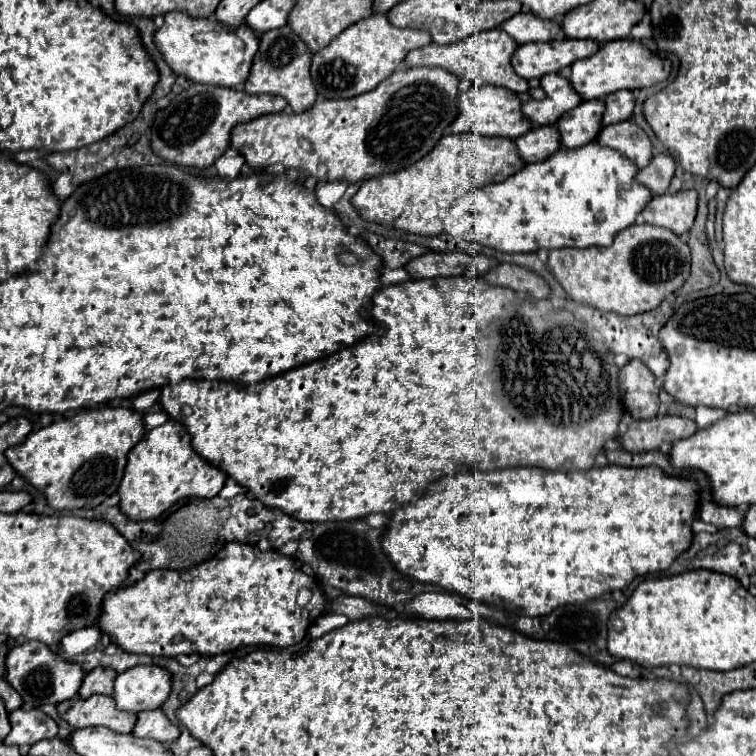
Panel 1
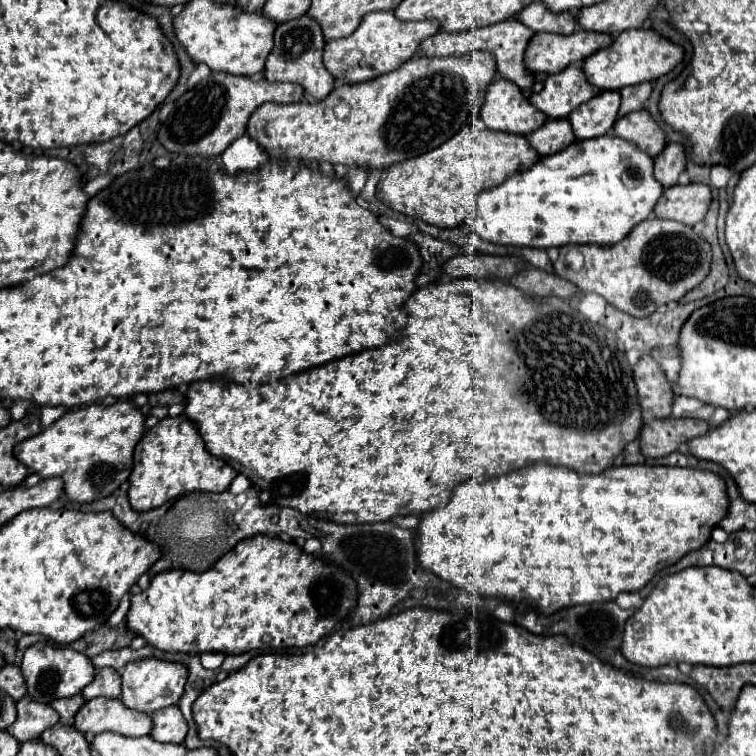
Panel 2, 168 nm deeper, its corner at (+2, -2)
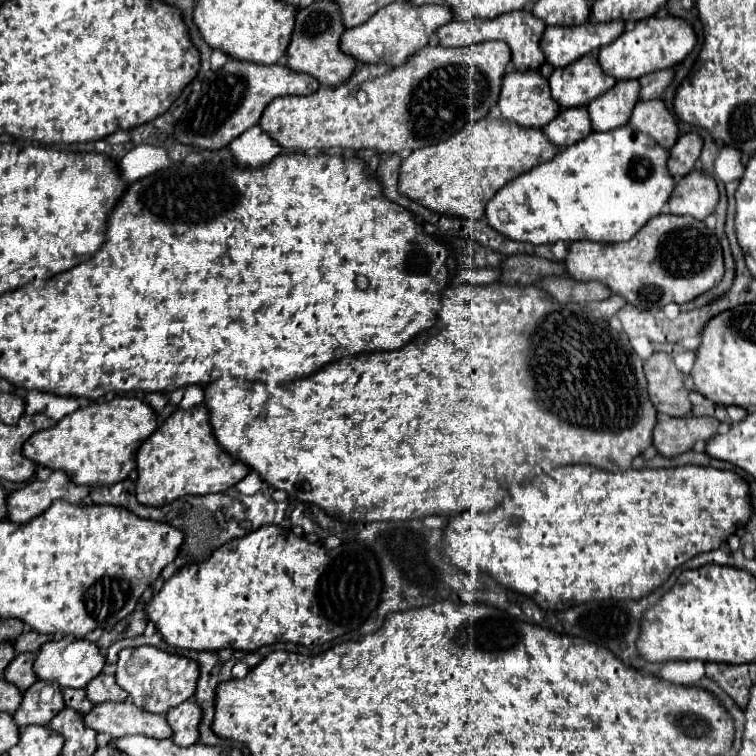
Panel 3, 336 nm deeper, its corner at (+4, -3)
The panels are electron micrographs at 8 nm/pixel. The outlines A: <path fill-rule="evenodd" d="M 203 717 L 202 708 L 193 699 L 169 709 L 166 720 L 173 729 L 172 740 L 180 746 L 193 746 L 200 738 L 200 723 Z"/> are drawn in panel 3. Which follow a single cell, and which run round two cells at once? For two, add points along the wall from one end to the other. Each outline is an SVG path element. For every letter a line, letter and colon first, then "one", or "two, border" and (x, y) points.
A: one

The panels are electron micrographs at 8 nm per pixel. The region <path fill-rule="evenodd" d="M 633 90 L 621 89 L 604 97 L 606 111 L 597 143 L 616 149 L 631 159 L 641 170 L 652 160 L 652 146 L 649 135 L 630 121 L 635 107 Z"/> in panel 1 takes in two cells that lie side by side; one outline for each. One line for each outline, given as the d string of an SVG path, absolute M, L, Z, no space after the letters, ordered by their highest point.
M621 89L604 97L606 111L603 114L602 126L630 120L635 107L633 90Z
M630 120L602 126L597 143L616 149L634 161L640 170L649 165L653 158L649 135Z

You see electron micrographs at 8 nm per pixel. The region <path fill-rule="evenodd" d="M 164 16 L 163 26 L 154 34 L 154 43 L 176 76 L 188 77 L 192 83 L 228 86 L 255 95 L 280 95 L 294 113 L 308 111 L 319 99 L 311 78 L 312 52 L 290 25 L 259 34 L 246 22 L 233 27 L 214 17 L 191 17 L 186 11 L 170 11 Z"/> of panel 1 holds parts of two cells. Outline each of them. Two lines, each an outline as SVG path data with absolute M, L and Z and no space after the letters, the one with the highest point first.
M170 11L164 16L163 26L154 34L154 43L176 76L188 77L192 83L244 90L259 49L258 32L250 29L246 22L233 27L214 17L191 17L186 11Z
M285 24L278 29L271 29L260 34L260 44L253 61L249 78L244 90L259 95L272 93L280 95L288 101L289 110L294 113L304 113L318 100L317 86L311 78L312 52L301 39L300 34Z

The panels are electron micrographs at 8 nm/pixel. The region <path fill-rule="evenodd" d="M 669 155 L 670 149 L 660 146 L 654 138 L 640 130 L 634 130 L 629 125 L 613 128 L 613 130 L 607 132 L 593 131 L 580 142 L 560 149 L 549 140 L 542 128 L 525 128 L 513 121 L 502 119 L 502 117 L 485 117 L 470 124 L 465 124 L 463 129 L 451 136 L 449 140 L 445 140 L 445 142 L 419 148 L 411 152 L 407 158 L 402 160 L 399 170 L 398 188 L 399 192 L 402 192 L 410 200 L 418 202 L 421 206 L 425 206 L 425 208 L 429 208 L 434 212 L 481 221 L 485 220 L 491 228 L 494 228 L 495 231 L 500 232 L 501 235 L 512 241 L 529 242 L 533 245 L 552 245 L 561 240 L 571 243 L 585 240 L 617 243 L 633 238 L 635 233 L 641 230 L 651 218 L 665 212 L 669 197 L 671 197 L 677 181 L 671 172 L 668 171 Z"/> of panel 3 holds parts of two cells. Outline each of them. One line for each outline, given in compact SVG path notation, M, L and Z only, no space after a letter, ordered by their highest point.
M485 117L465 124L463 129L445 142L411 152L407 158L402 160L398 188L399 192L410 200L418 202L421 206L434 212L484 221L486 205L500 188L503 188L510 180L514 180L516 176L521 176L536 168L537 165L546 161L550 162L559 152L560 148L549 140L542 128L525 128L513 121L502 119L502 117Z
M629 125L607 132L593 131L580 142L560 149L550 162L537 165L500 188L486 205L485 221L507 239L533 245L552 245L561 240L624 242L651 218L665 212L677 181L668 171L669 155L670 149Z

